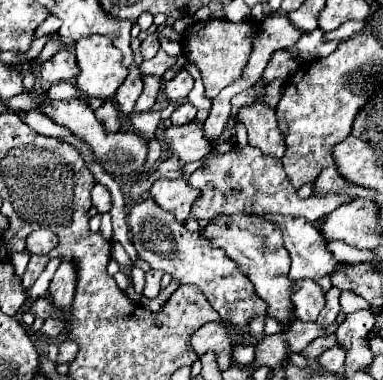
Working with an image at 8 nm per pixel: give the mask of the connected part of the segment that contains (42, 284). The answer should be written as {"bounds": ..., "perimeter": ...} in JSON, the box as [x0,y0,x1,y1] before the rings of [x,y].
{"bounds":[20,257,60,314],"perimeter":[[[60,257],[50,260],[40,277],[37,279],[36,283],[31,288],[26,289],[27,302],[25,302],[20,308],[20,314],[28,313],[33,301],[44,297],[44,295],[48,292],[49,284],[60,263]]]}

